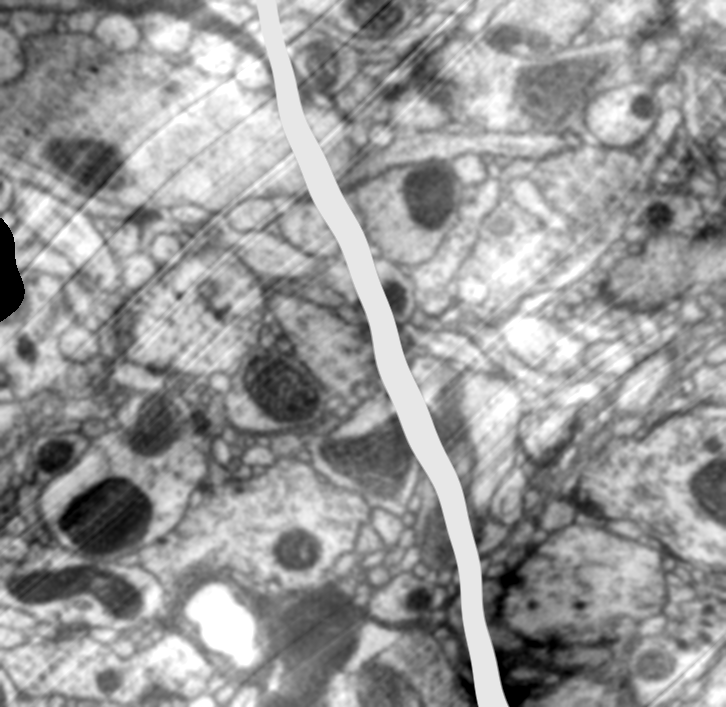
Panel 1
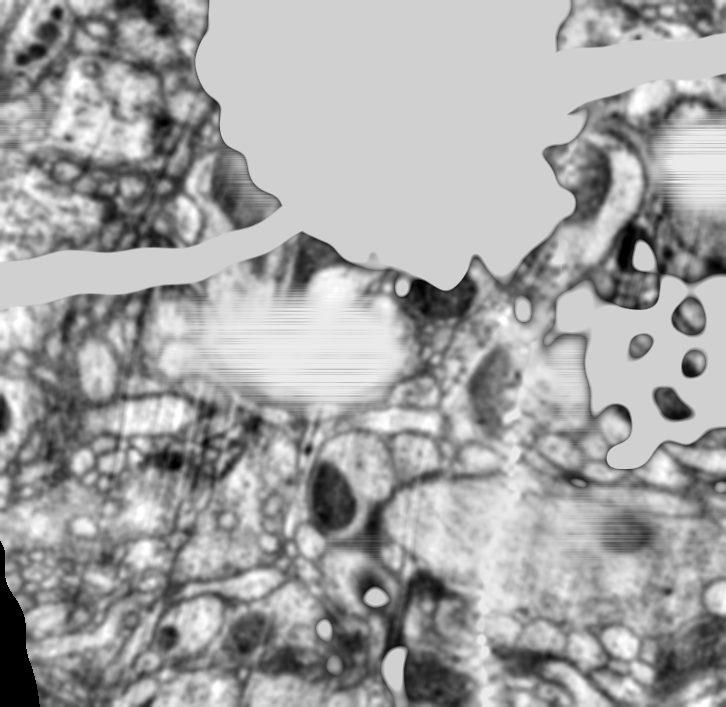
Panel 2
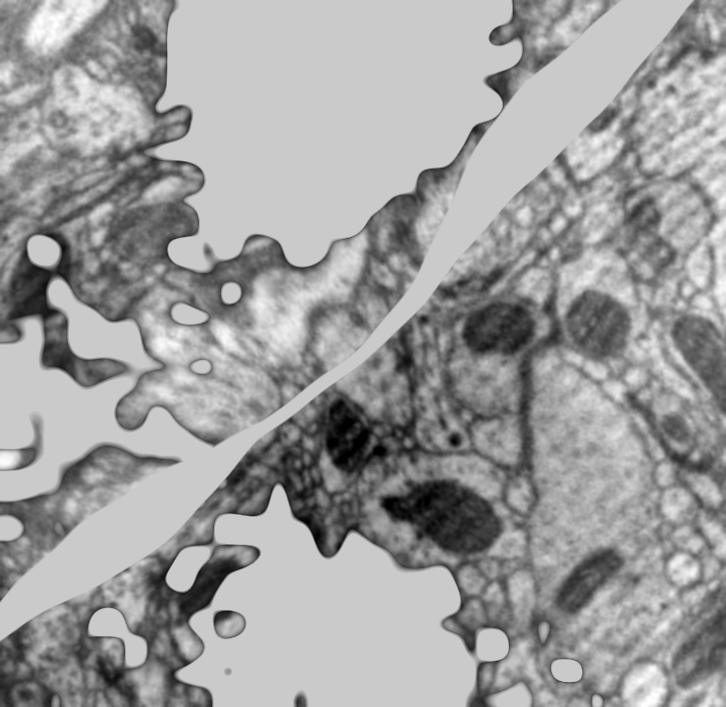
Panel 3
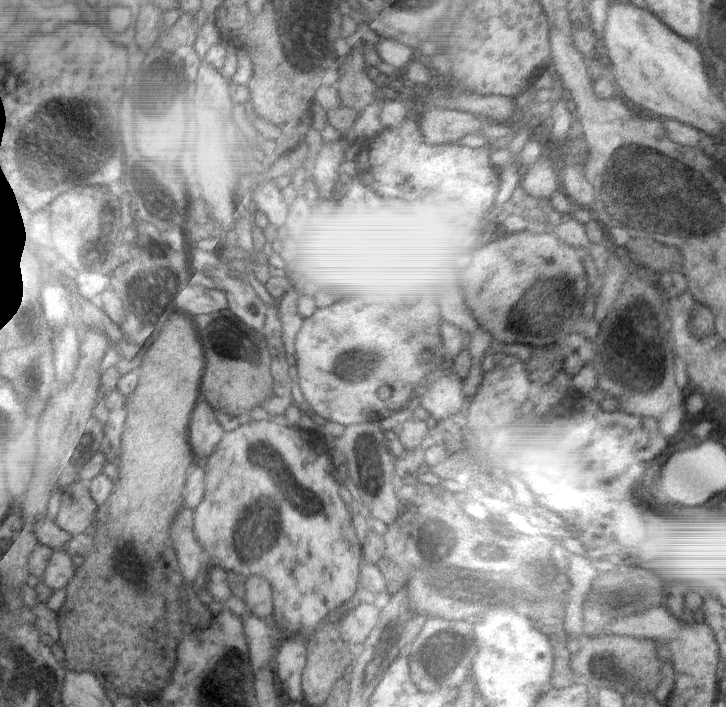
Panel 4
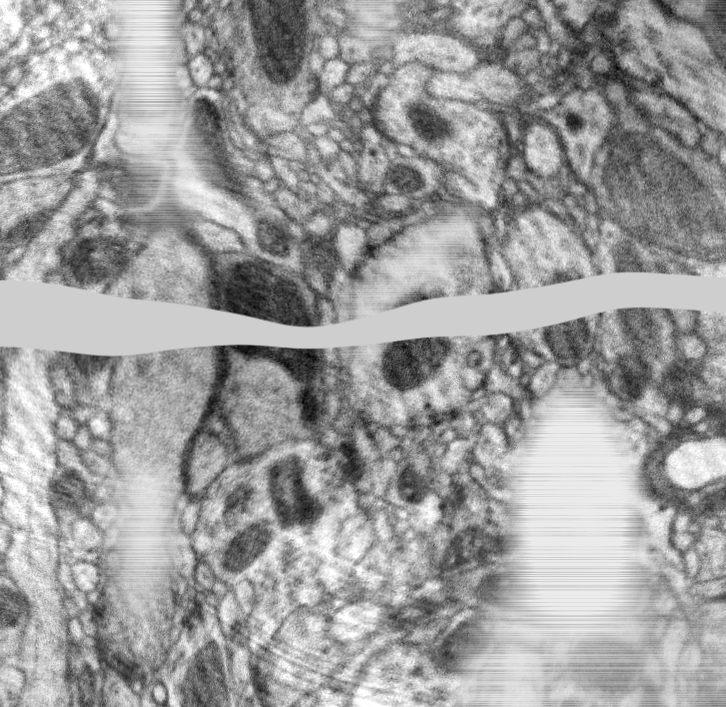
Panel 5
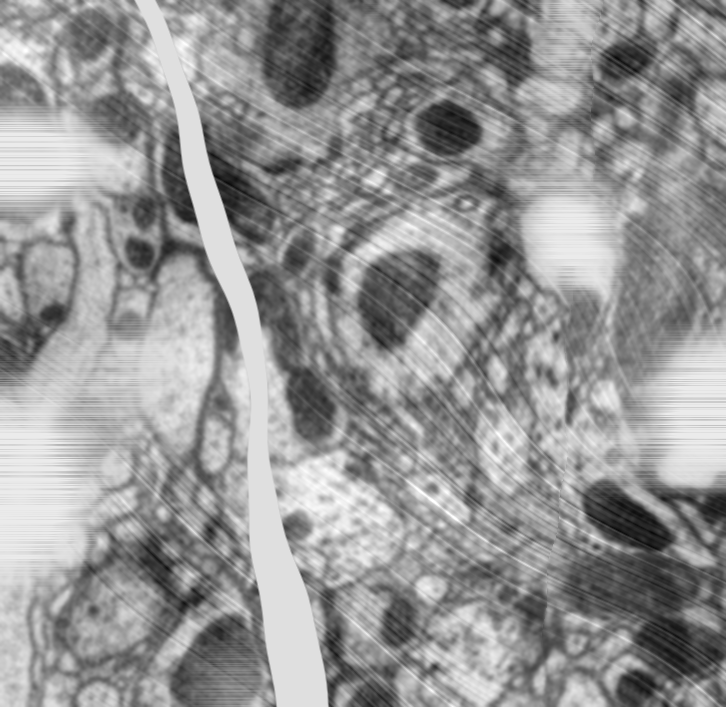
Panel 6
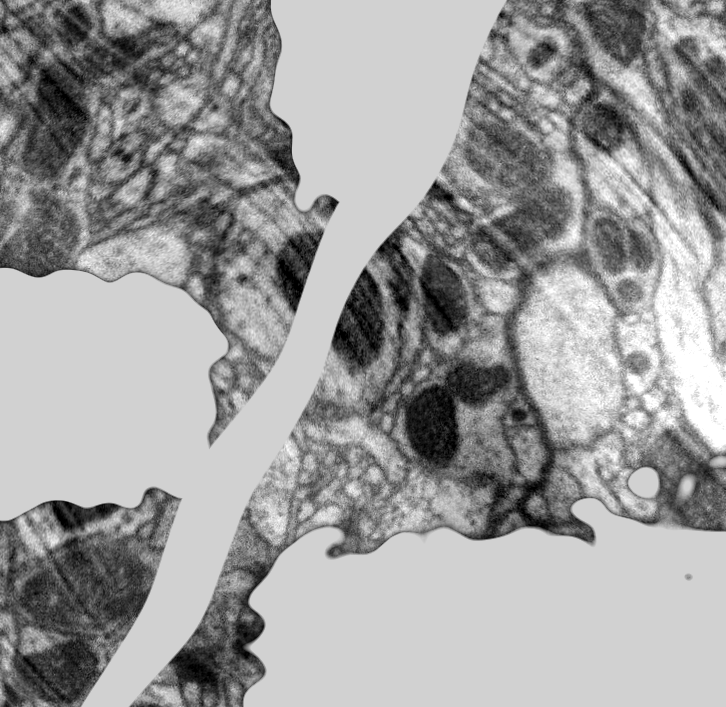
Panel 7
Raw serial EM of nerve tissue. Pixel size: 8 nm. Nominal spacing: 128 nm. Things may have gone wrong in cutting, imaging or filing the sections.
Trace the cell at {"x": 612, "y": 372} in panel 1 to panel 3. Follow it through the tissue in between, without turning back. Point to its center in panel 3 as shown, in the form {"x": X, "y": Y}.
{"x": 252, "y": 300}

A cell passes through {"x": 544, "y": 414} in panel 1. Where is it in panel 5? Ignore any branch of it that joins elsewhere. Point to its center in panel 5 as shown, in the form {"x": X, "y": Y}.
{"x": 469, "y": 145}

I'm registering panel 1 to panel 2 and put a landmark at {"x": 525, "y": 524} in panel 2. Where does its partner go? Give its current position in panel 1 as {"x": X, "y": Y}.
{"x": 197, "y": 171}

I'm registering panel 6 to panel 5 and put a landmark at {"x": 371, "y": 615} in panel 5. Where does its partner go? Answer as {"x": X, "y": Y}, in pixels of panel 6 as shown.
{"x": 429, "y": 584}

